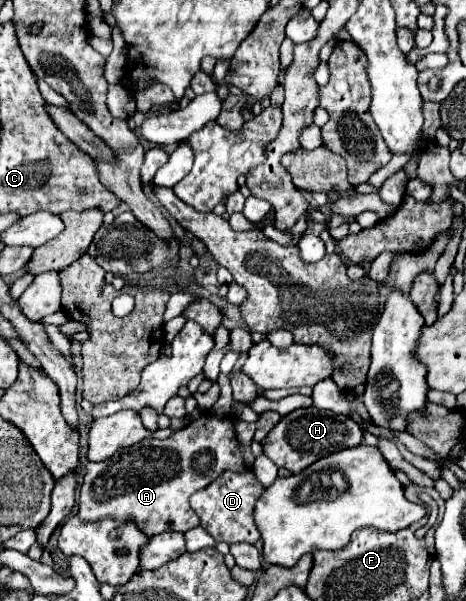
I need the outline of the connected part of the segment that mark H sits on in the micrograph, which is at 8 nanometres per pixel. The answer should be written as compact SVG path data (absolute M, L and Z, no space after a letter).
M310 406L294 410L292 414L284 416L264 438L262 450L278 468L286 468L292 474L298 474L312 462L316 462L320 456L324 456L328 450L336 448L346 450L360 444L362 444L362 428L352 418Z

